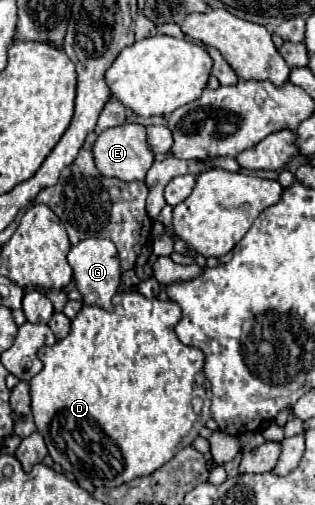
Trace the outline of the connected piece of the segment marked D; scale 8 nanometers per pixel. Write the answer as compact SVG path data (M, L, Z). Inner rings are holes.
M123 291L113 297L111 313L103 311L101 307L95 307L95 305L85 305L79 311L79 315L71 321L71 331L65 339L57 341L51 347L42 347L38 351L38 357L43 361L43 369L29 381L31 383L31 411L33 411L37 431L43 435L51 459L55 463L59 463L63 467L63 471L73 473L75 477L81 477L81 479L89 479L95 487L117 487L117 485L123 485L135 477L151 475L155 469L159 469L161 465L171 461L177 451L181 451L183 447L193 443L193 439L199 435L199 429L205 427L207 419L211 417L211 413L209 413L211 385L207 383L207 377L203 373L203 363L205 363L203 351L183 345L173 331L173 327L179 323L179 319L181 319L181 307L177 303L161 301L161 299L147 299L137 291ZM195 399L203 401L199 411L195 411L195 405L193 405Z

